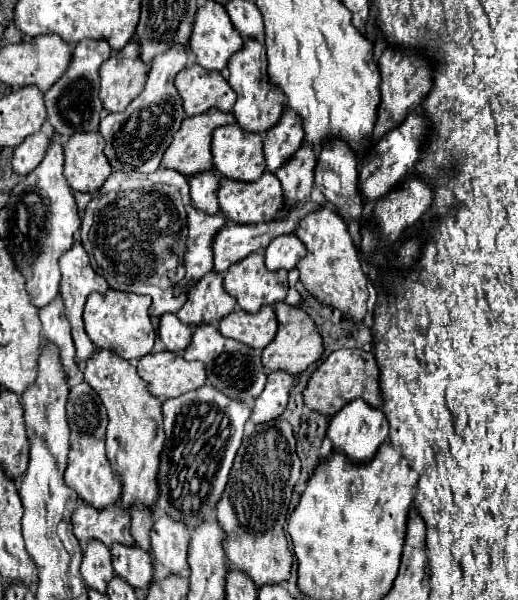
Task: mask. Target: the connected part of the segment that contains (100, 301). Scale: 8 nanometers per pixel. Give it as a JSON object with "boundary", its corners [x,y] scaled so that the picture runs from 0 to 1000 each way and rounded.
{"boundary":[[[216,480],[205,483],[201,490],[181,487],[170,493],[162,510],[166,557],[185,573],[185,580],[220,580],[220,587],[243,600],[274,597],[293,583],[301,567],[301,550],[293,530],[286,527],[290,503],[293,503],[290,493],[228,487]]]}

